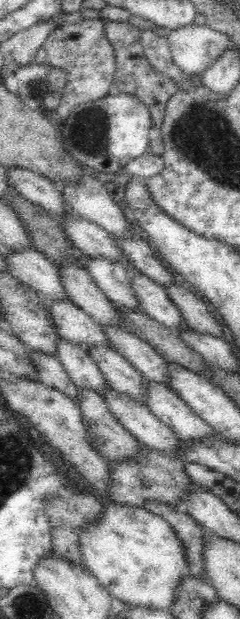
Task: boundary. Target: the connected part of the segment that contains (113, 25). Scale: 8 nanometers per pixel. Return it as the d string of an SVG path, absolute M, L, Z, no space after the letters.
M104 20L104 34L106 34L106 38L114 48L117 64L111 91L130 94L145 103L151 113L153 127L160 129L165 116L167 101L178 91L177 86L172 79L165 77L152 67L144 53L140 37L141 30L137 26L134 26L129 21Z

